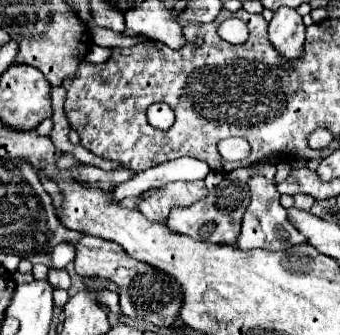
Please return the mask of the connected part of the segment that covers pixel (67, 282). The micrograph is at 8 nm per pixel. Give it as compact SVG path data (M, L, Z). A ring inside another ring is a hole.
M49 269L49 281L57 289L69 289L71 287L71 279L69 279L65 269Z

